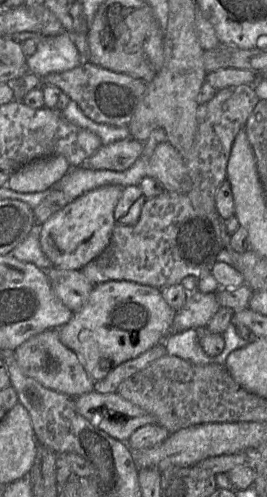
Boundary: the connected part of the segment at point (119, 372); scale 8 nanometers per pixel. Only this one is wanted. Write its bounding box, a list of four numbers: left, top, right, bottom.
[93,342,165,394]

